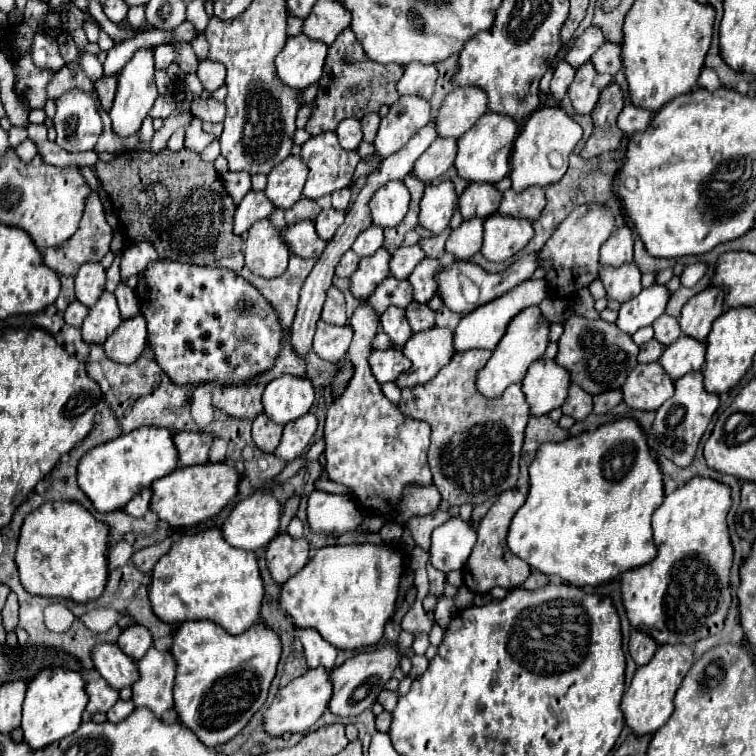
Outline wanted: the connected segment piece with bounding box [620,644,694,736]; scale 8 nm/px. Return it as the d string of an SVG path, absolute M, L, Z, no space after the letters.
M666 644L666 646L658 646L654 658L646 666L640 666L636 670L628 690L622 696L622 704L620 704L620 710L624 712L626 724L632 730L632 734L636 736L654 734L658 728L662 728L668 722L674 710L674 694L692 664L694 664L694 654L690 646Z

